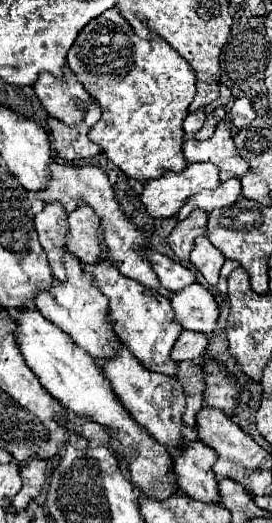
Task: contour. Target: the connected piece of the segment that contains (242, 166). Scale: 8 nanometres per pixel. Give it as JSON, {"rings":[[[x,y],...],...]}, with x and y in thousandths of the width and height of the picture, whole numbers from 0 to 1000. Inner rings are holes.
{"rings":[[[805,231],[783,262],[761,270],[724,270],[724,266],[680,270],[673,293],[695,312],[717,312],[717,308],[790,312],[805,319],[813,346],[835,346],[849,338],[886,338],[901,335],[901,327],[915,327],[915,315],[864,285],[857,254],[835,231]]]}

